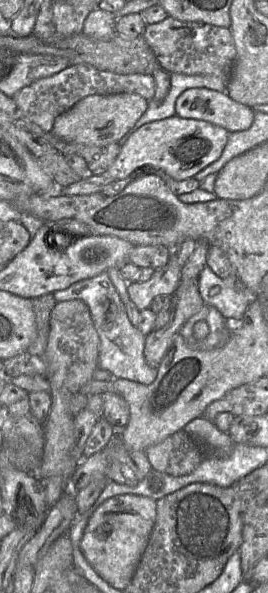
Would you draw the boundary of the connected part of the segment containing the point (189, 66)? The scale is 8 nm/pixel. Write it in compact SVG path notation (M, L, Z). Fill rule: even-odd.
M167 16L164 20L146 24L142 33L157 62L168 73L213 75L226 81L226 87L236 58L236 49L230 28L212 24L182 21Z

